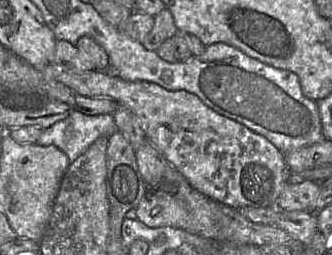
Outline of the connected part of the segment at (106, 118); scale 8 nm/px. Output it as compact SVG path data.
M72 110L65 119L43 129L36 143L58 147L73 162L98 138L108 138L117 130L113 114L87 115Z

